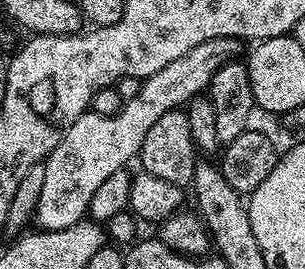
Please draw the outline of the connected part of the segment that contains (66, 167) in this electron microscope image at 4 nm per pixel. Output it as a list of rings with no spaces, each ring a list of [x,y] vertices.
[[[217,38],[216,40],[206,40],[204,44],[196,44],[192,52],[184,52],[184,56],[172,60],[165,68],[160,68],[152,77],[145,79],[139,88],[139,94],[131,99],[123,101],[122,108],[117,110],[112,116],[100,116],[93,112],[81,114],[71,126],[67,126],[64,136],[56,144],[56,148],[45,159],[44,165],[44,189],[40,192],[40,204],[36,222],[41,229],[59,230],[60,228],[72,228],[72,224],[83,221],[87,217],[92,195],[96,193],[96,188],[108,179],[112,172],[129,167],[130,161],[137,159],[142,152],[144,136],[152,129],[152,124],[164,116],[164,112],[172,112],[185,107],[189,102],[199,97],[209,87],[212,76],[220,72],[224,64],[235,61],[238,54],[244,49],[244,43],[240,38]]]

